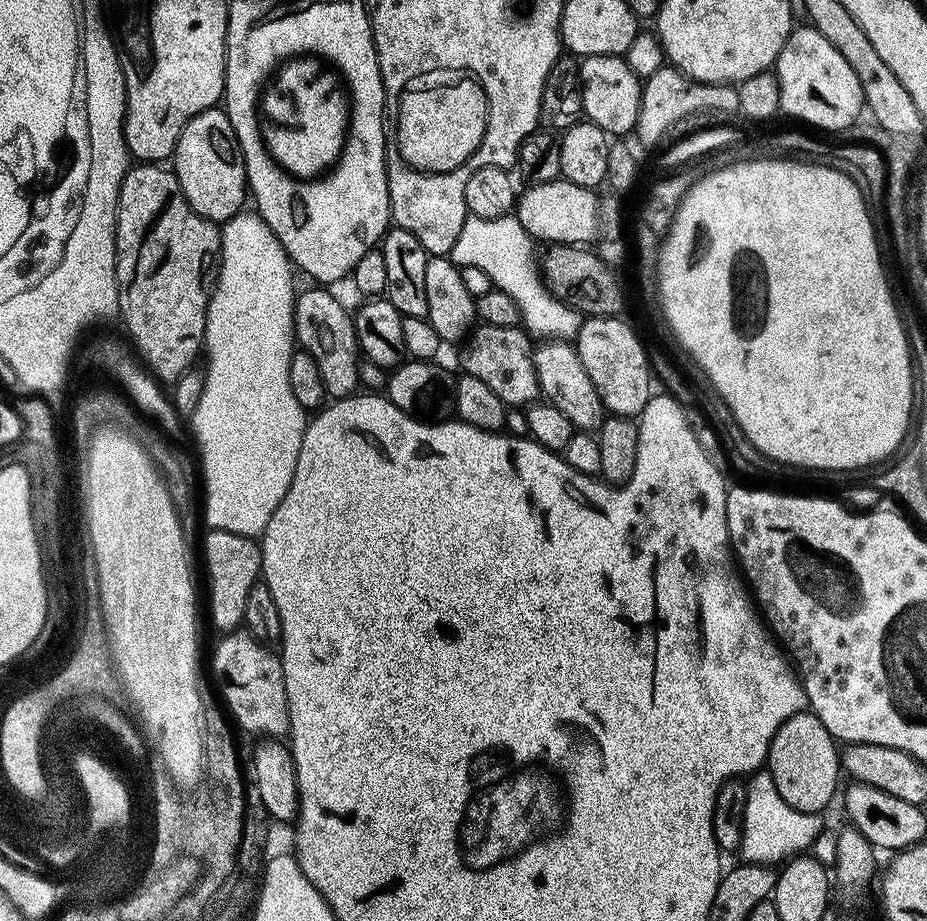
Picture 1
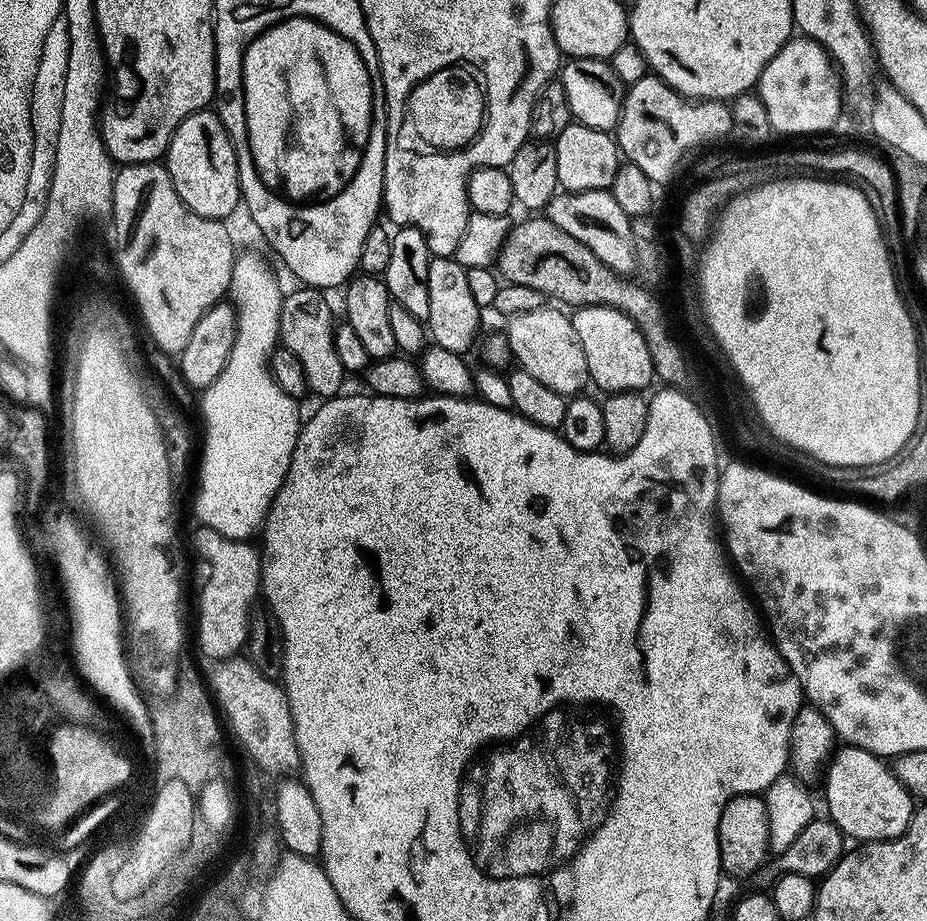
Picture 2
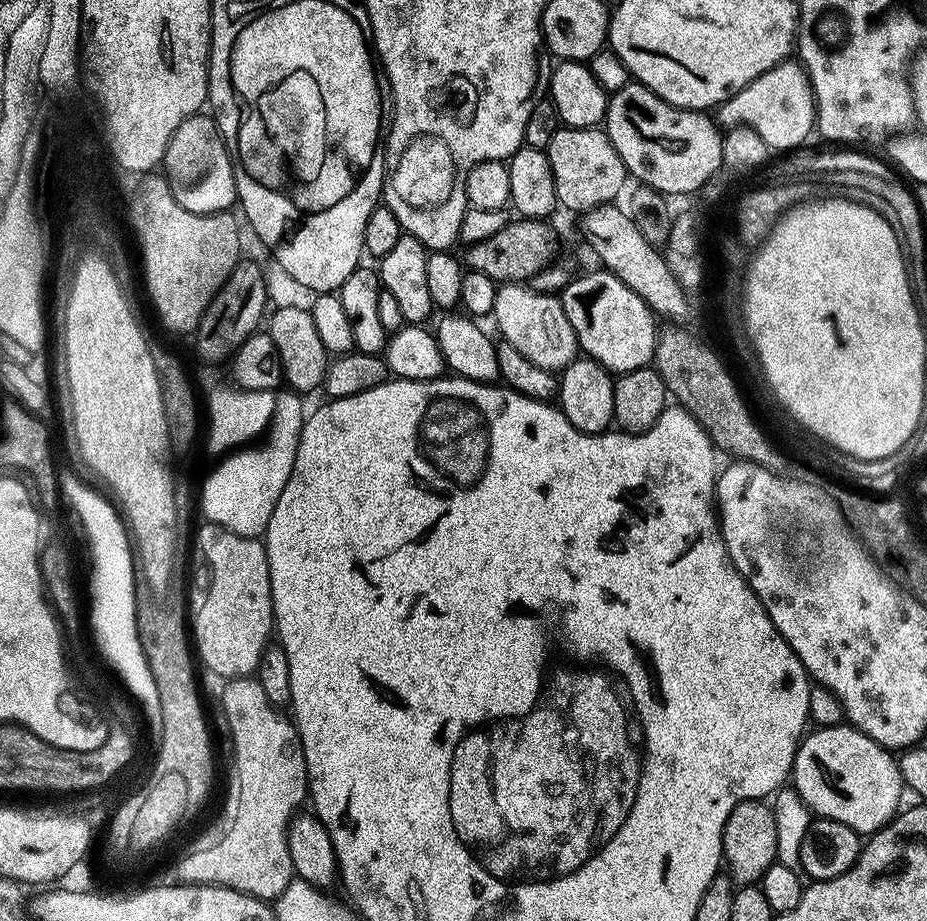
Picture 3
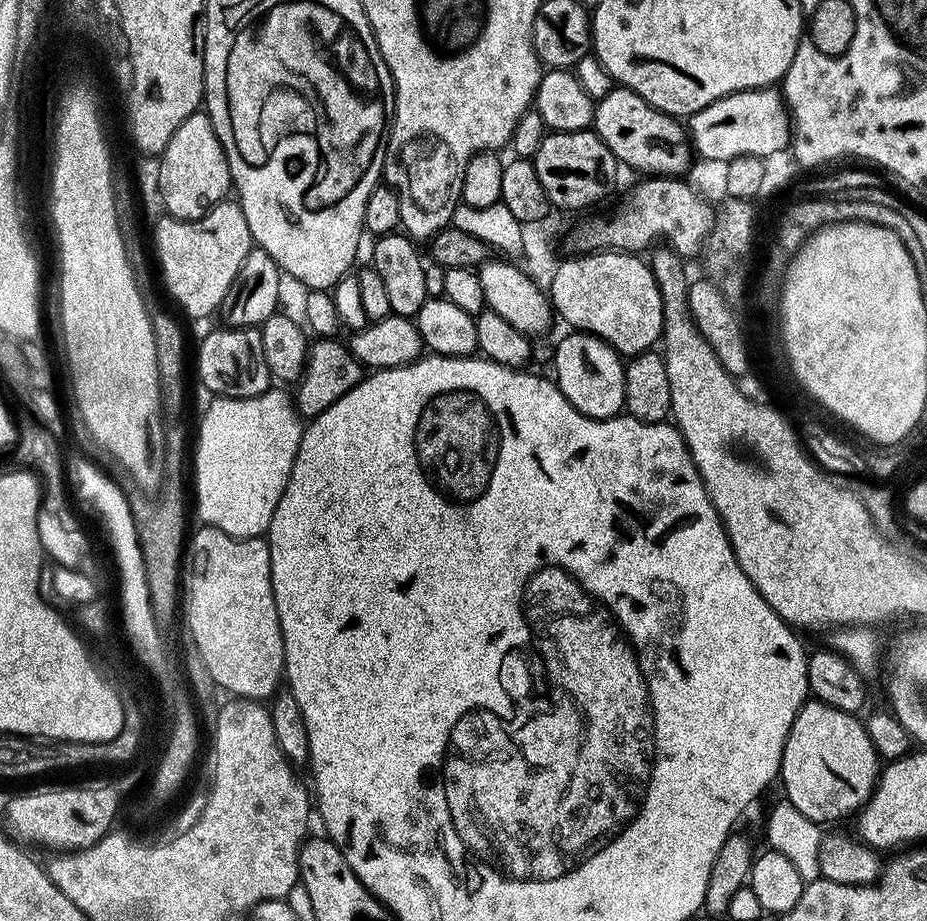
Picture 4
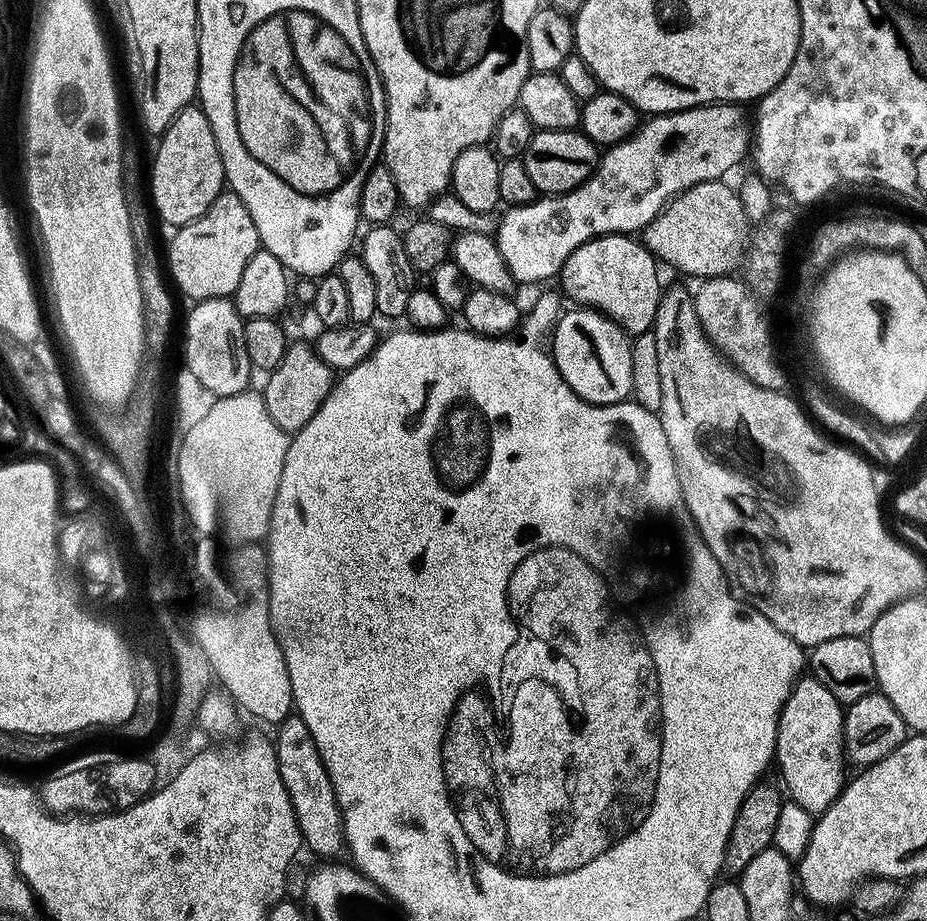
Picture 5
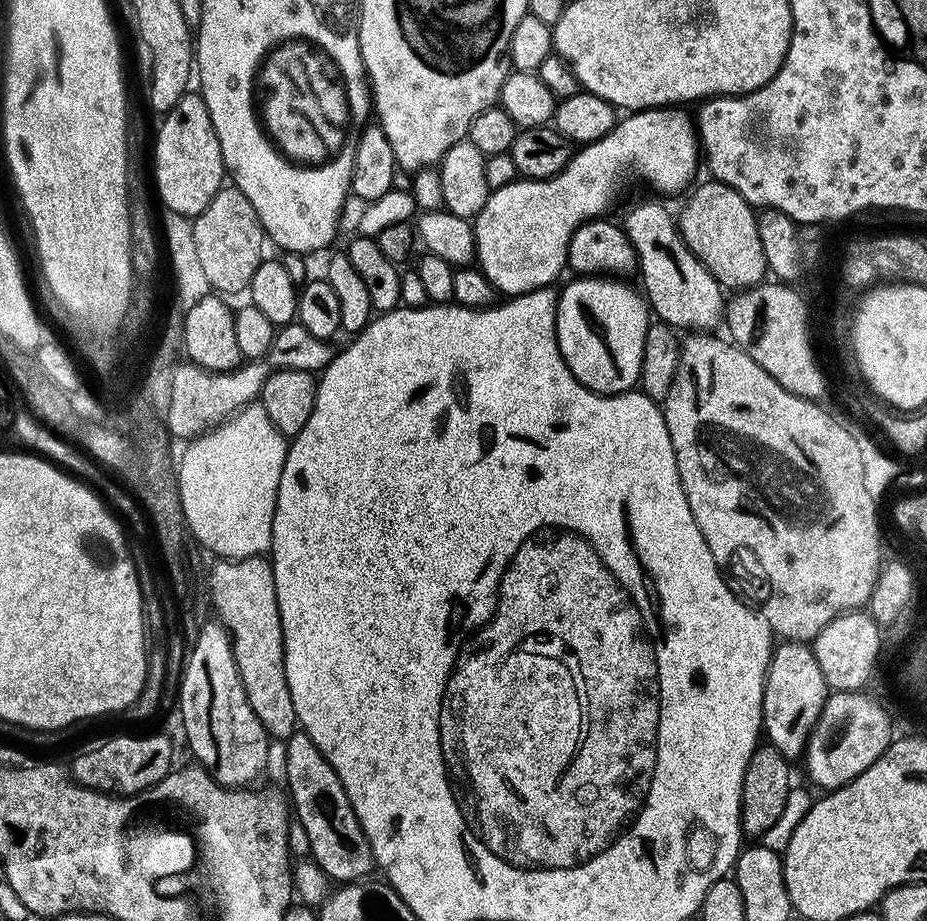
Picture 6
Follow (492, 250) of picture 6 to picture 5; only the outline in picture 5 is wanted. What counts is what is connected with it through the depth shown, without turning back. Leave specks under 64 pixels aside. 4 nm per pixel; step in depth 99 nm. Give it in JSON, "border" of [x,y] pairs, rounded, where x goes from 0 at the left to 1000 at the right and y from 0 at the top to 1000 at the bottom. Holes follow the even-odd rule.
{"border":[[[773,111],[770,113],[761,113],[753,117],[741,117],[735,122],[717,122],[715,124],[704,125],[702,128],[689,136],[688,142],[679,148],[676,152],[670,152],[668,156],[659,157],[650,166],[649,173],[643,183],[643,188],[633,195],[628,202],[620,204],[618,208],[609,208],[606,213],[587,213],[574,218],[573,221],[558,221],[547,227],[548,231],[537,239],[537,246],[533,253],[535,268],[539,270],[542,280],[546,284],[546,289],[552,294],[553,305],[560,306],[565,311],[581,309],[581,304],[591,304],[603,301],[604,291],[611,284],[611,280],[615,280],[615,276],[619,276],[619,271],[624,267],[628,267],[632,262],[639,260],[640,256],[655,256],[657,254],[686,254],[698,248],[699,242],[707,237],[708,233],[716,227],[716,223],[731,212],[732,208],[739,208],[744,202],[755,200],[758,195],[777,195],[781,190],[809,165],[809,130],[803,127],[802,116],[795,115],[790,111]]]}

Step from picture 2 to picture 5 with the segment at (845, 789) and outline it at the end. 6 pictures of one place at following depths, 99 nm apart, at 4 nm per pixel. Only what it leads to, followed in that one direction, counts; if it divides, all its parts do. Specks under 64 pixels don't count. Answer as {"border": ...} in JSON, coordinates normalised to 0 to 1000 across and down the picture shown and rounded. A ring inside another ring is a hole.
{"border":[[[875,732],[859,739],[841,772],[835,830],[841,833],[852,869],[875,884],[889,882],[906,865],[913,852],[910,774],[906,760]]]}

